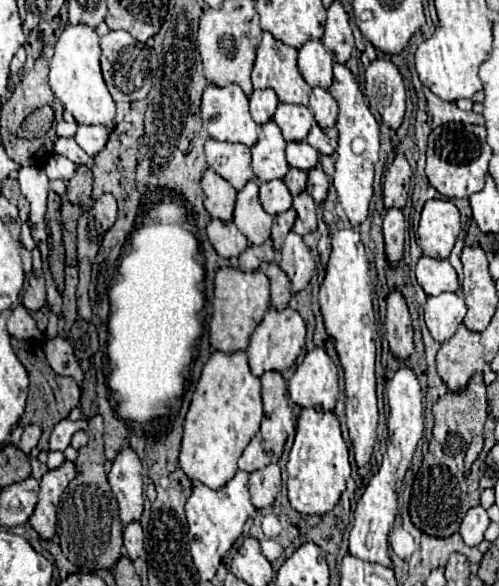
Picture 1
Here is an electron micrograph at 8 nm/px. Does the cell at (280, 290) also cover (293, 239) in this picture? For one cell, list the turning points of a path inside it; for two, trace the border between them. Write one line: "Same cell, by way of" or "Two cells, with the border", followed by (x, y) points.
Two cells, with the border (278, 260), (279, 266), (285, 271), (285, 274), (287, 274), (287, 276), (289, 277), (291, 292), (293, 296)

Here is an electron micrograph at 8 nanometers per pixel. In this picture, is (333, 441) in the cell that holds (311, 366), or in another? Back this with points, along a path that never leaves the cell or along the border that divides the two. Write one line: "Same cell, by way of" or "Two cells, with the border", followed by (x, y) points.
Two cells, with the border (299, 410), (302, 410), (303, 408), (318, 408), (321, 410), (333, 411)

